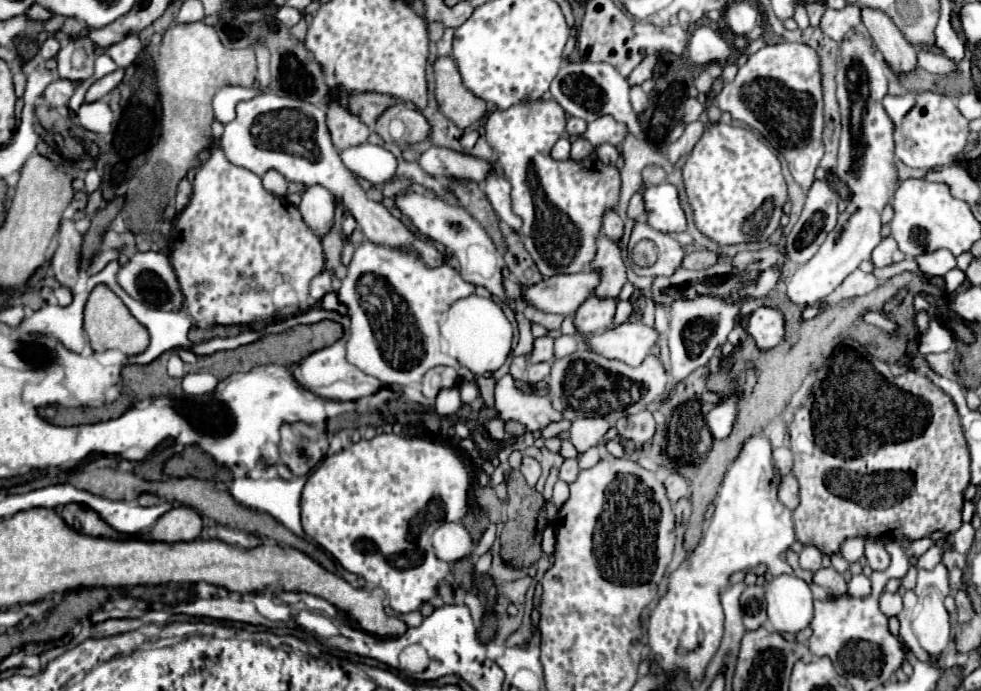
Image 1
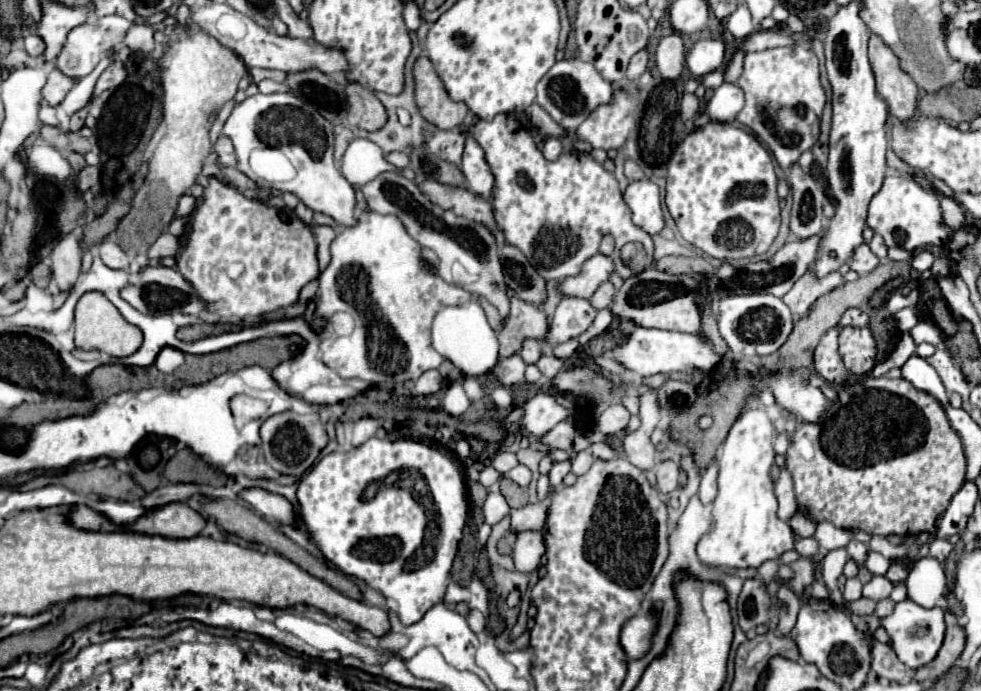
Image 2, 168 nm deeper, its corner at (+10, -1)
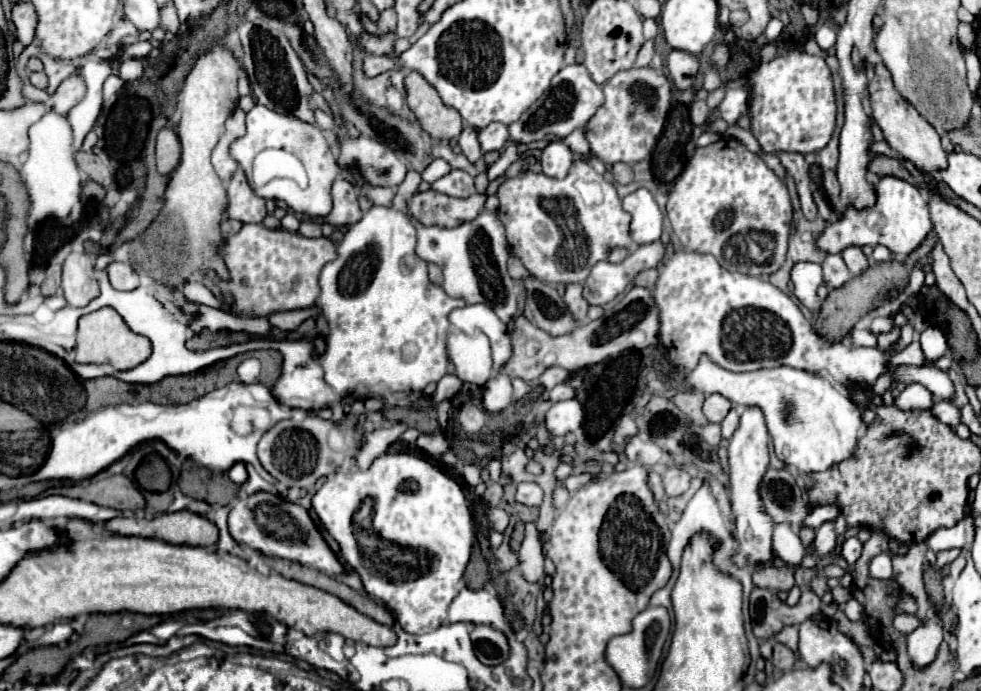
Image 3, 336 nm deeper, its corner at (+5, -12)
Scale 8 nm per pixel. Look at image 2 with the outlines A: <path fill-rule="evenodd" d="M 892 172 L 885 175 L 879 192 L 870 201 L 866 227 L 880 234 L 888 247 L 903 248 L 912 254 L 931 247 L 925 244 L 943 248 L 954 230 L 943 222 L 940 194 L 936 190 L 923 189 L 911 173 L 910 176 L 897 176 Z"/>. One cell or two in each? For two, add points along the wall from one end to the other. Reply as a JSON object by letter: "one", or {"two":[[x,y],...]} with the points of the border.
{"A":"one"}

